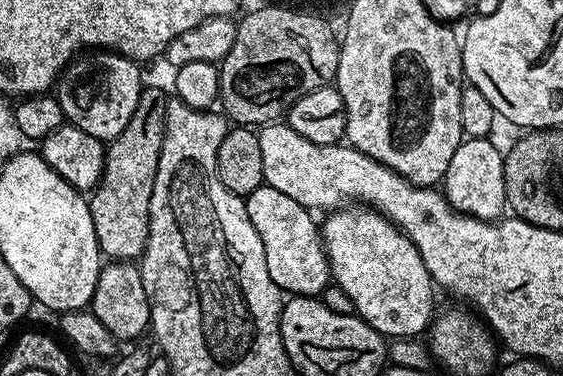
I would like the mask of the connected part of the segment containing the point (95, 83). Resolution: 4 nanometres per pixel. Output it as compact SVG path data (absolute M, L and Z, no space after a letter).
M92 49L81 53L60 72L60 78L54 84L54 94L62 105L65 120L71 126L111 141L126 129L130 117L134 117L134 108L138 105L140 92L146 86L146 80L140 76L141 64L135 59L127 59L116 51Z

